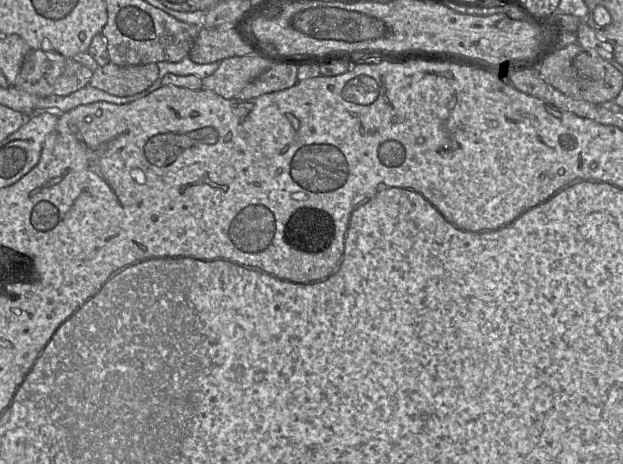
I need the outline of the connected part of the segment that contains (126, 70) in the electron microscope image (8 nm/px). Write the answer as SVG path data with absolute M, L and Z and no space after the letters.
M111 62L99 66L89 84L108 94L125 97L140 93L158 79L157 63L137 66L118 66Z

